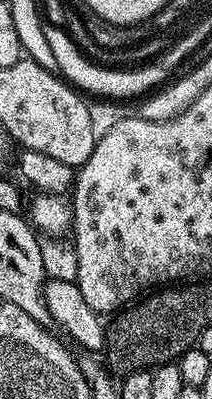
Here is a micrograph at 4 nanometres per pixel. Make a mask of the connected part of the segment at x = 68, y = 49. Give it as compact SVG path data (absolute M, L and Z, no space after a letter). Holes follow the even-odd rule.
M44 24L45 40L53 54L53 59L59 68L58 76L62 77L68 85L74 87L80 94L88 95L95 99L110 99L113 102L123 103L126 97L139 97L158 90L172 76L171 72L186 59L187 53L195 49L196 38L183 35L172 49L164 48L157 59L150 60L144 64L138 64L132 68L111 68L103 66L90 56L83 54L83 49L70 37L64 26ZM167 77L167 78L166 78ZM143 93L143 94L142 94Z

